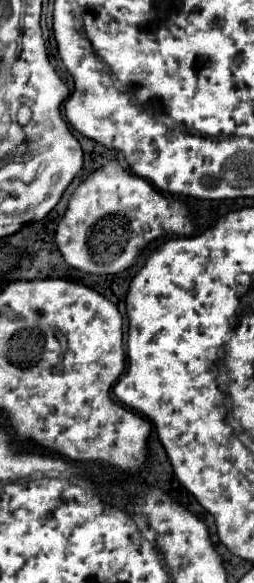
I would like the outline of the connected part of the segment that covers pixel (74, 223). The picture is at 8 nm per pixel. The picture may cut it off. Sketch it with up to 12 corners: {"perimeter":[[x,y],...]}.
{"perimeter":[[109,162],[73,192],[55,244],[87,274],[193,232],[187,208]]}

